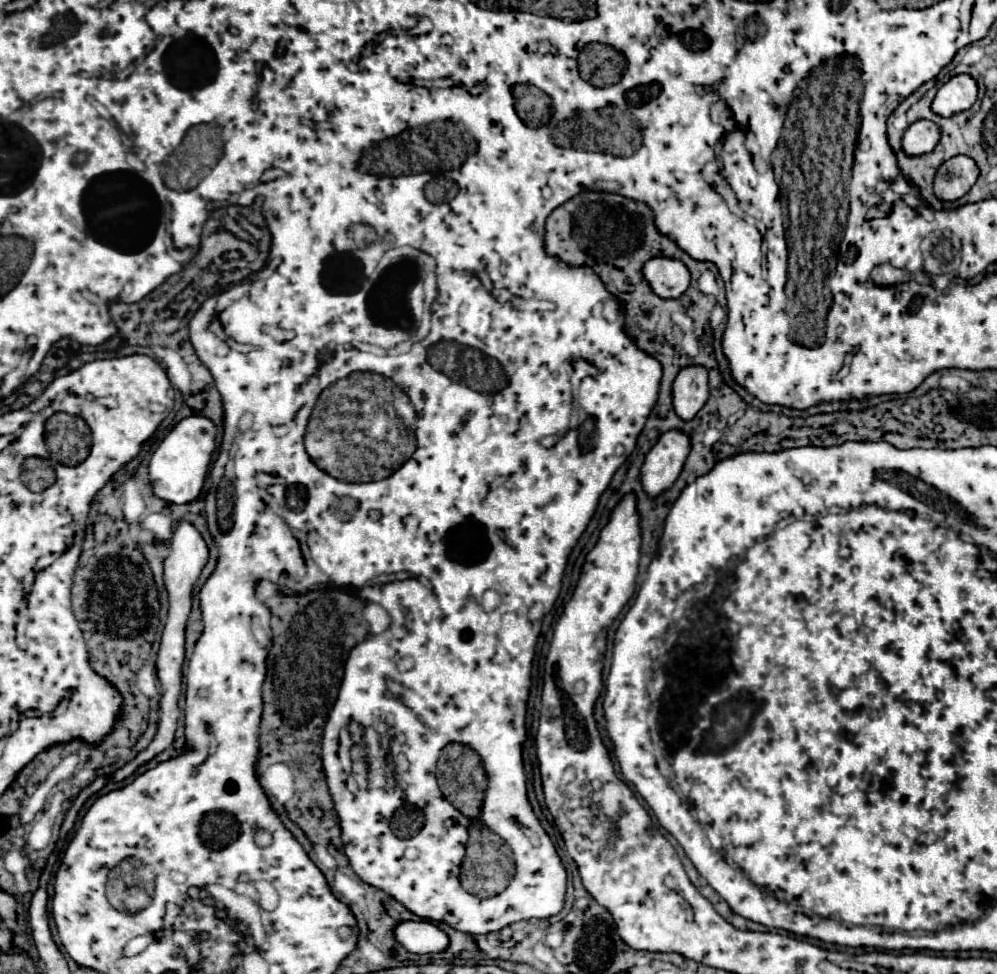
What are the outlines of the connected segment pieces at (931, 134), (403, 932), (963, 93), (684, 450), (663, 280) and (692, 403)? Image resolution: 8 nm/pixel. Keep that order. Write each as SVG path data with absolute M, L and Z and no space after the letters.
M915 121L903 135L901 147L907 157L919 157L925 155L927 151L933 151L935 145L939 143L939 127L933 121Z
M407 921L399 923L395 929L395 939L411 953L437 953L447 949L447 935L427 921Z
M969 75L951 77L935 95L931 111L939 117L951 117L955 113L971 109L977 99L977 83Z
M667 431L647 453L641 467L641 485L647 497L659 497L677 481L689 455L689 437L681 431Z
M655 257L643 267L643 277L651 285L651 291L663 299L677 299L689 287L689 271L681 261Z
M687 367L675 377L673 409L679 419L691 421L697 415L697 411L705 405L707 397L709 397L707 369Z

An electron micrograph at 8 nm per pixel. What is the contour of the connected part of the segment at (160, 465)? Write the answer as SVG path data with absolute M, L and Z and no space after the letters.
M191 415L173 427L173 431L161 441L149 463L151 487L159 499L167 503L183 505L199 497L211 461L211 453L215 449L215 435L217 429L213 421L199 415Z

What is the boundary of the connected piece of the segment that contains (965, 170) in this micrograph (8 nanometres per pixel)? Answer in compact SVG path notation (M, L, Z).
M965 155L951 157L937 169L933 193L939 201L957 201L973 187L977 177L979 169L971 157Z

